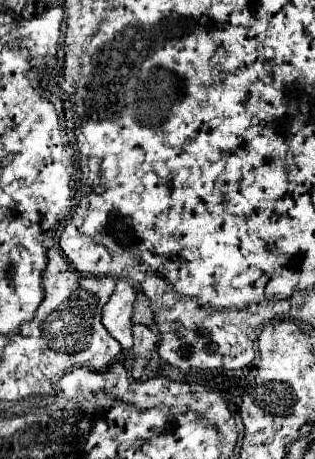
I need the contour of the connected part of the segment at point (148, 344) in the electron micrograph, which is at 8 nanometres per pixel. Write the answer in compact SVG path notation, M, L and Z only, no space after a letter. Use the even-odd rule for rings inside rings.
M134 324L132 332L134 332L134 348L132 348L132 352L134 352L134 364L132 364L132 376L138 380L142 376L144 366L150 360L150 352L156 346L158 338L156 338L156 334L152 334L150 328L146 328L142 324Z

